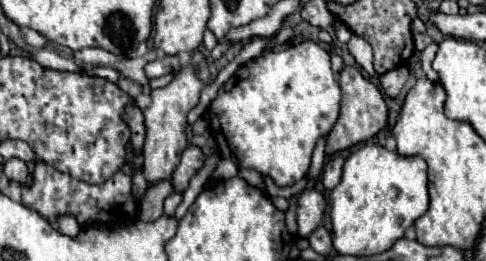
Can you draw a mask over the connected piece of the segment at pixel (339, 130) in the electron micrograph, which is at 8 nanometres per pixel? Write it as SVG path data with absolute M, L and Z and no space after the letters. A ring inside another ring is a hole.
M345 67L339 73L339 87L341 87L341 93L343 93L341 113L339 113L335 127L331 129L331 133L327 137L325 155L339 153L343 149L349 149L351 145L357 145L361 141L375 137L387 123L387 105L385 105L381 91L369 79L365 79L355 67Z

